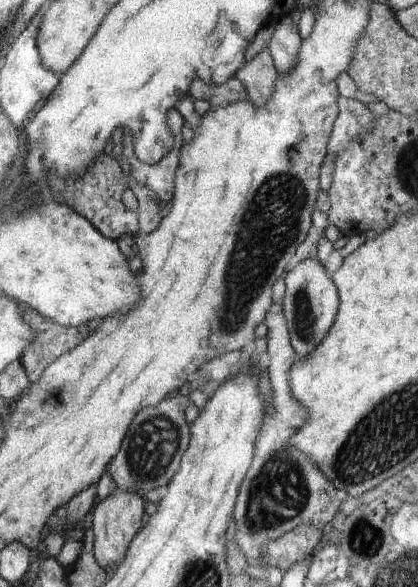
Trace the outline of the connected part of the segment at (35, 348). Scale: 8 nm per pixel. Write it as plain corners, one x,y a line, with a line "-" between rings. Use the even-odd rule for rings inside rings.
22,305
22,320
34,330
34,340
28,344
28,350
20,357
20,364
26,371
31,384
38,382
42,372
64,353
74,350
88,335
88,325
65,327
44,318
30,306

